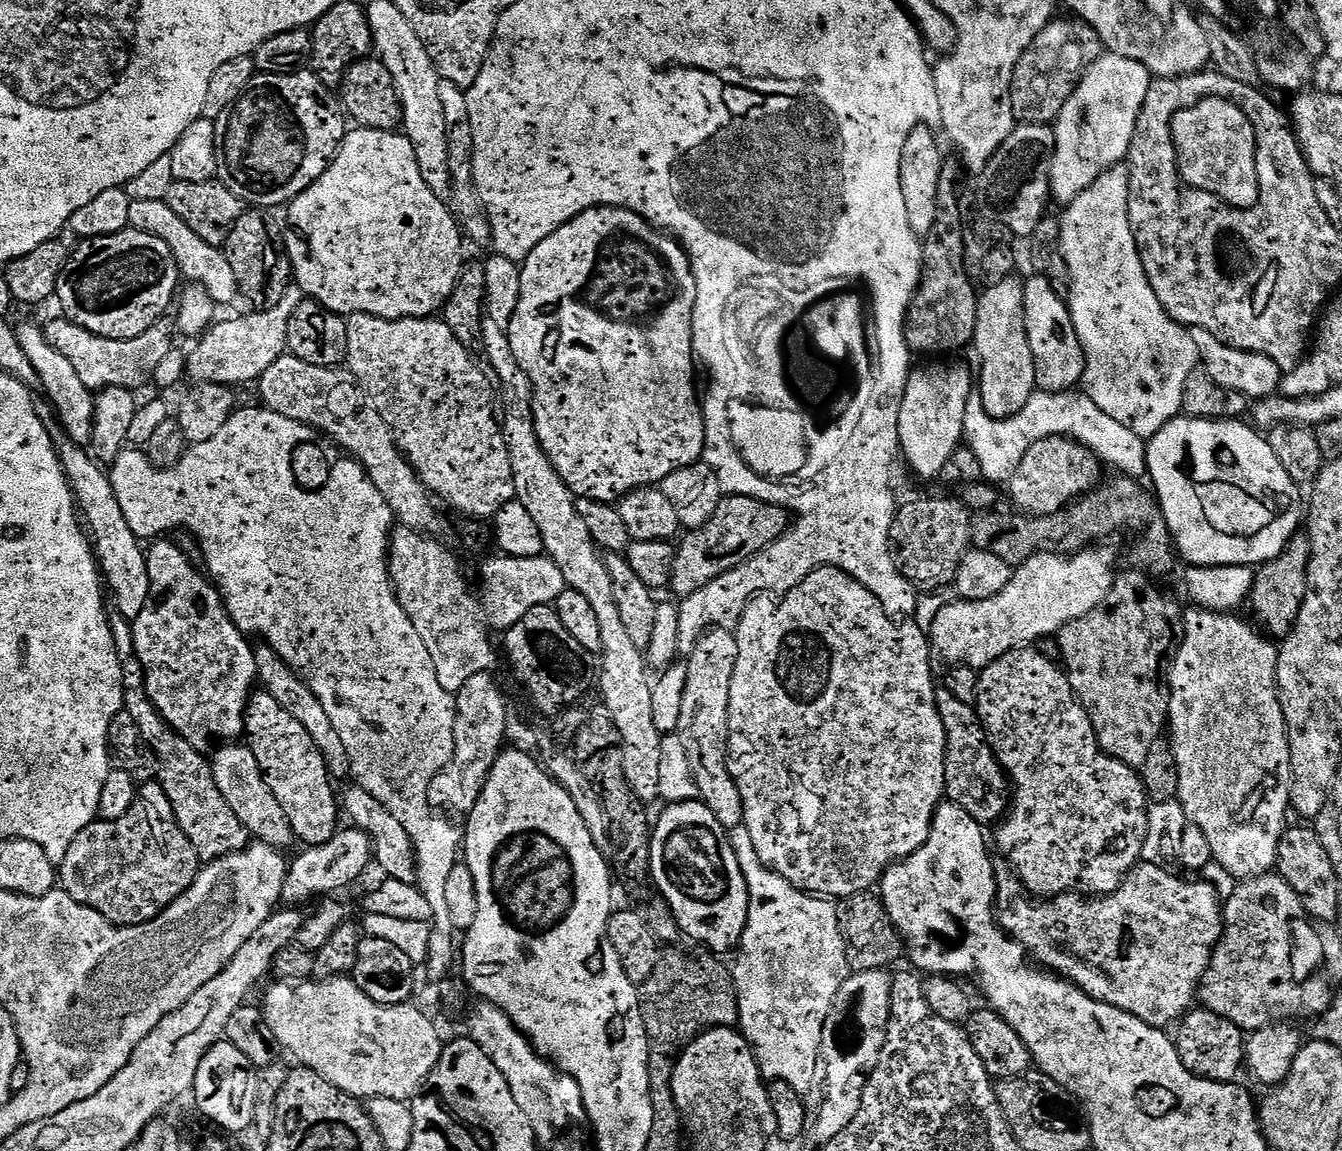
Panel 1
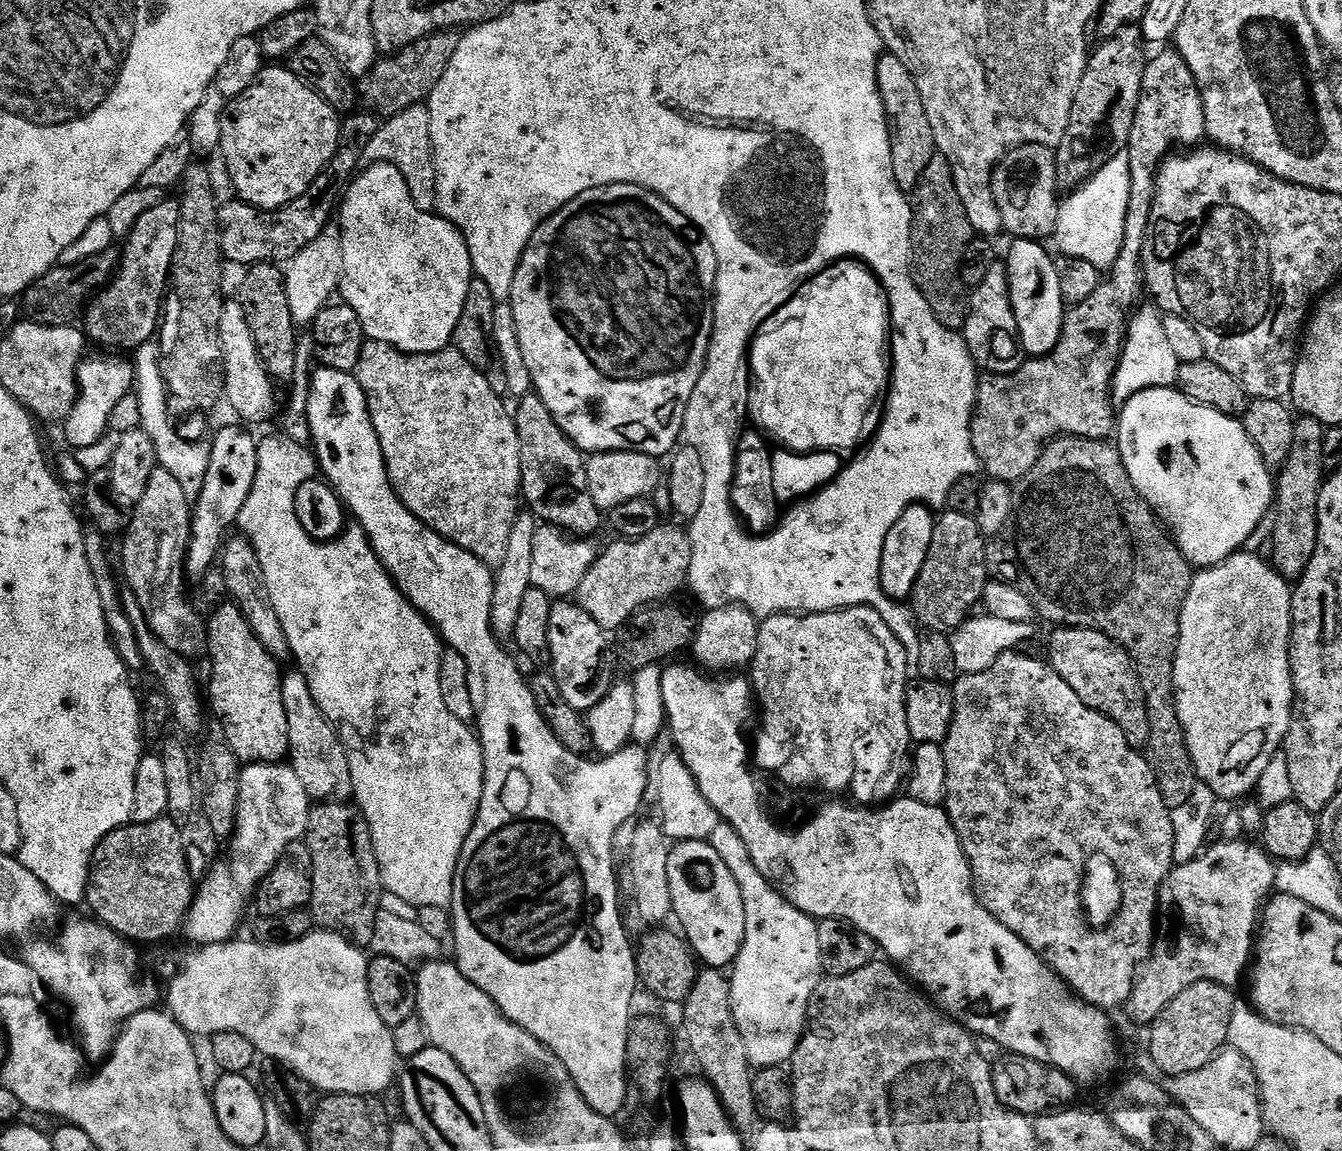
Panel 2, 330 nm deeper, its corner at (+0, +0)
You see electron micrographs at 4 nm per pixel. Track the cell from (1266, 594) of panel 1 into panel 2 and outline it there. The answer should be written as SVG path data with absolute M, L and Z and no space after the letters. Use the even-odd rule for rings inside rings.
M1300 416L1294 423L1294 442L1290 442L1290 454L1278 469L1274 480L1274 523L1270 541L1270 563L1285 580L1299 581L1301 574L1314 558L1314 546L1318 538L1318 498L1320 485L1326 479L1322 462L1322 442L1325 425L1314 418Z

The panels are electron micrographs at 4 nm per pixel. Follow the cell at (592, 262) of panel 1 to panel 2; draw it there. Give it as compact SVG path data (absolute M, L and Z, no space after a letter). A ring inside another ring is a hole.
M611 184L605 188L595 188L594 190L586 190L586 194L582 194L578 198L574 198L566 206L562 206L562 210L558 210L554 215L543 220L538 226L538 230L530 238L530 242L526 246L526 250L522 254L519 266L516 267L514 274L514 282L512 283L512 295L510 297L510 305L512 304L512 324L516 327L516 344L520 347L520 360L524 363L524 368L528 371L528 376L532 379L535 395L542 398L542 402L546 402L546 410L550 410L550 414L558 422L558 426L566 433L568 437L576 443L576 447L585 454L595 454L598 452L644 452L647 456L655 456L664 458L669 455L681 443L682 433L684 431L684 415L686 414L686 406L690 402L690 394L694 394L694 386L698 386L698 378L704 369L704 360L708 357L707 347L700 348L696 343L700 340L700 331L706 328L706 312L704 316L704 292L700 289L700 280L696 277L696 260L692 257L690 249L684 245L684 240L672 228L667 228L658 217L652 216L652 212L648 208L643 208L636 200L631 200L633 185L631 184Z

